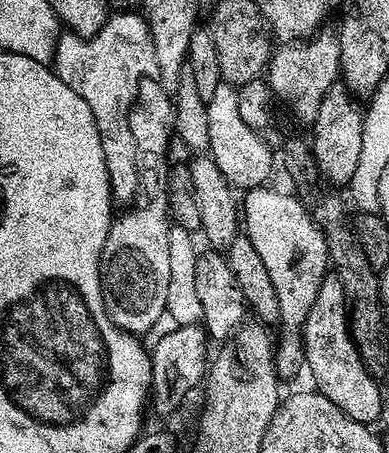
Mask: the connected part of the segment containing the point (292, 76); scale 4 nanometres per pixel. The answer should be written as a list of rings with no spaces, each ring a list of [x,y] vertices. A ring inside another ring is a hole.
[[[324,31],[295,42],[281,43],[280,49],[271,53],[268,62],[266,83],[272,89],[273,97],[279,103],[281,100],[296,116],[316,116],[318,106],[322,106],[322,98],[326,98],[340,75],[340,41],[335,31]]]

